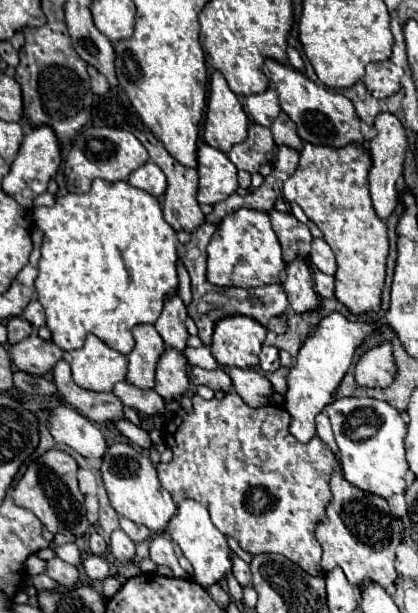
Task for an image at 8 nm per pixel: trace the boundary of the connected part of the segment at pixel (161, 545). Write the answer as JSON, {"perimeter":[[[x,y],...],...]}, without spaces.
{"perimeter":[[[154,535],[152,539],[152,545],[150,545],[150,559],[156,563],[156,565],[166,565],[172,569],[174,577],[187,578],[188,573],[179,565],[176,555],[174,555],[174,547],[172,547],[172,541],[168,535]]]}

